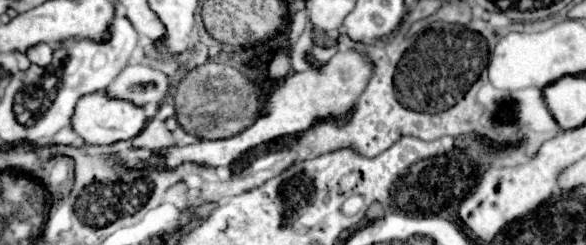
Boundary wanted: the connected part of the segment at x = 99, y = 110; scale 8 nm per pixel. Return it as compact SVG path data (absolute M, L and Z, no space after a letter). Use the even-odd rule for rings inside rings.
M89 94L83 96L77 102L75 114L71 118L71 128L77 136L83 138L85 144L113 144L119 140L129 140L137 136L145 128L145 110L131 106L129 102L119 102L119 100L109 100L101 94Z

